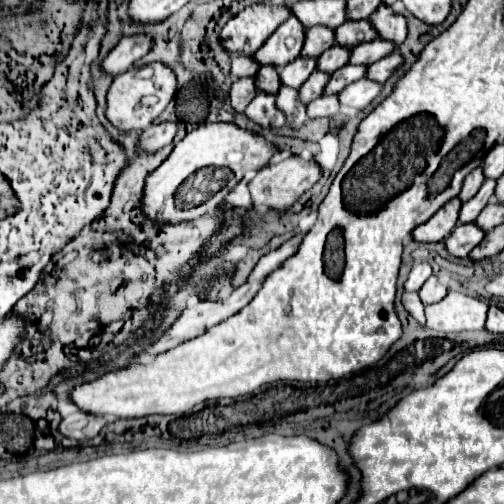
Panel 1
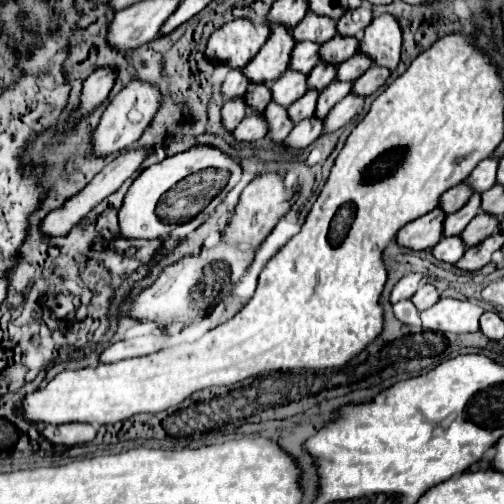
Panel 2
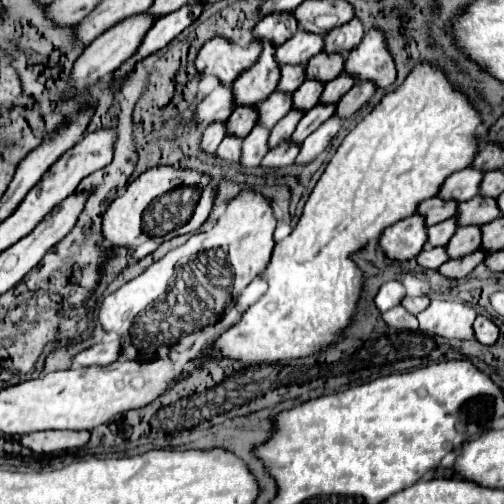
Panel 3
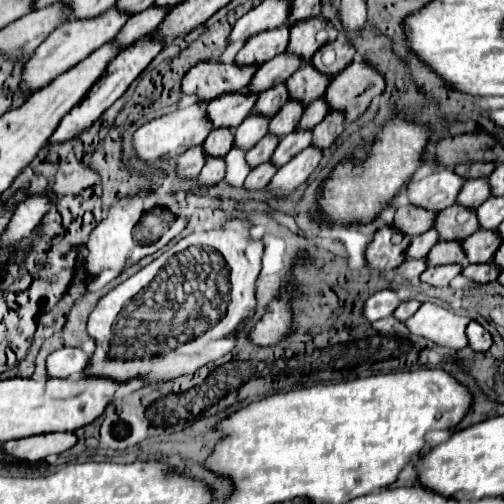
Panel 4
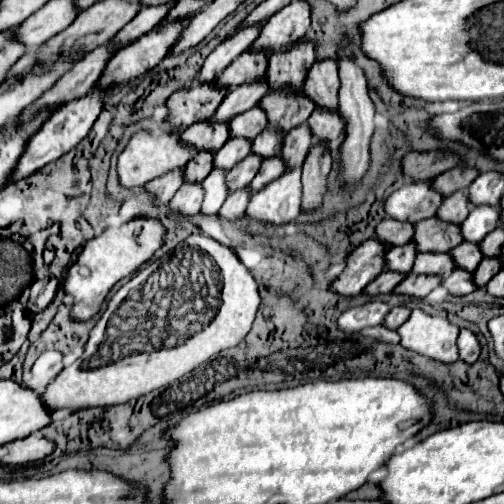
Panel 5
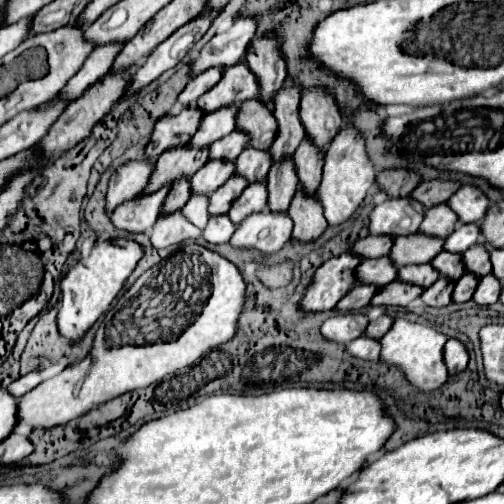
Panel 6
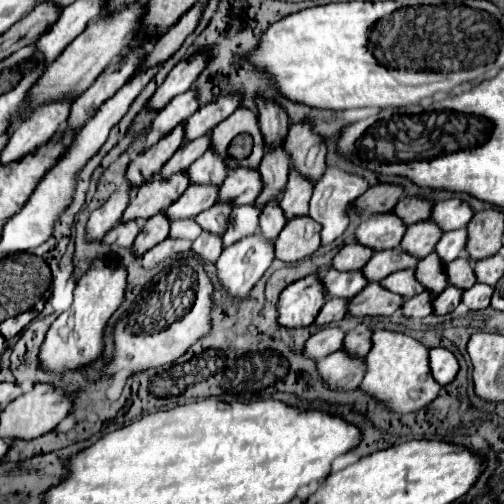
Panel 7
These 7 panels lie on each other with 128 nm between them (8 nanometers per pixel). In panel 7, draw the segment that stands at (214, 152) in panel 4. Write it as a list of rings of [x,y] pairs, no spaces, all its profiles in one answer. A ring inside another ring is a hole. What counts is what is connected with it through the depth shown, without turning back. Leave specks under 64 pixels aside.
[[[158,212],[156,216],[148,218],[138,234],[138,238],[134,240],[134,250],[138,256],[142,256],[148,248],[152,248],[152,244],[158,244],[160,240],[164,240],[170,232],[170,220],[166,216],[166,212]]]

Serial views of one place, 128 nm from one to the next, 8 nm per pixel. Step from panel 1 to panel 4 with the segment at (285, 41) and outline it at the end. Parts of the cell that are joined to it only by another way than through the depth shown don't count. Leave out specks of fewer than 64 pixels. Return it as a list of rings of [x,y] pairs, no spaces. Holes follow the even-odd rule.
[[[228,92],[224,96],[214,98],[208,104],[208,116],[212,116],[214,128],[226,126],[226,128],[236,128],[244,116],[248,116],[258,100],[258,94],[250,92]]]

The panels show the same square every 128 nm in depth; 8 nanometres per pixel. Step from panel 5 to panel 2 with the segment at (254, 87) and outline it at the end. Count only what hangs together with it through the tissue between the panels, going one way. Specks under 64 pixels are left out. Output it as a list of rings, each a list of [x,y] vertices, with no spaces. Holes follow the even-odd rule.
[[[308,12],[300,20],[300,24],[296,24],[292,34],[296,36],[296,42],[312,40],[312,42],[324,44],[336,34],[336,20],[332,20],[328,16],[320,16],[316,12]]]

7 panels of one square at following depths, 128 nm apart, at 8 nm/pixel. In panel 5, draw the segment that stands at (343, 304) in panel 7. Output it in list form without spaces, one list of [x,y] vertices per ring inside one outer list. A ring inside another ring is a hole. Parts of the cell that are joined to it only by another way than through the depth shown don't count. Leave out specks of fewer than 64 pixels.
[[[386,270],[386,272],[382,272],[382,276],[378,276],[376,280],[372,280],[372,282],[366,286],[366,292],[368,292],[368,294],[388,294],[388,292],[392,292],[404,278],[406,278],[404,272]]]

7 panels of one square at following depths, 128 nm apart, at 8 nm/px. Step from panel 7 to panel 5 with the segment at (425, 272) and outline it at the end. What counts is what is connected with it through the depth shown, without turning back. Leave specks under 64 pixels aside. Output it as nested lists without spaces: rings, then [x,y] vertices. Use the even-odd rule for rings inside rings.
[[[462,242],[460,246],[456,246],[452,250],[452,256],[456,256],[456,264],[468,272],[474,272],[484,258],[484,254],[480,252],[480,244],[472,242]]]

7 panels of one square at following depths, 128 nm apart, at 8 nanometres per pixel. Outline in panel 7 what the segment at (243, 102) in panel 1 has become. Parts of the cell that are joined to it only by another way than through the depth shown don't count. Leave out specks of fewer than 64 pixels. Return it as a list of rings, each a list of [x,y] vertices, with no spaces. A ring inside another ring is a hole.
[[[128,220],[128,222],[118,222],[114,224],[112,230],[108,230],[108,236],[104,236],[106,244],[118,244],[118,246],[130,246],[134,238],[140,234],[138,220]]]

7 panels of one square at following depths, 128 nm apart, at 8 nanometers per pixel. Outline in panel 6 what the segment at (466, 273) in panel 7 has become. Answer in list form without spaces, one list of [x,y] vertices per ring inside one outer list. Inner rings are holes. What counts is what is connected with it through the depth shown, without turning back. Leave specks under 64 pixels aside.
[[[484,242],[474,244],[472,248],[468,248],[468,252],[462,254],[466,268],[478,276],[486,276],[492,272],[492,264],[490,264],[490,252],[488,246]]]

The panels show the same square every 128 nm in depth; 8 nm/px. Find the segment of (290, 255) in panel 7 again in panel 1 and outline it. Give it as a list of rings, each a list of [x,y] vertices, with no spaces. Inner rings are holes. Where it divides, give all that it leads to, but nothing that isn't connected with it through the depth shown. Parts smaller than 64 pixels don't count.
[[[400,52],[388,54],[386,58],[378,60],[378,62],[372,64],[372,66],[368,66],[368,78],[378,80],[378,82],[386,82],[386,80],[394,74],[394,70],[402,64],[402,60],[404,60],[404,58],[402,58]]]

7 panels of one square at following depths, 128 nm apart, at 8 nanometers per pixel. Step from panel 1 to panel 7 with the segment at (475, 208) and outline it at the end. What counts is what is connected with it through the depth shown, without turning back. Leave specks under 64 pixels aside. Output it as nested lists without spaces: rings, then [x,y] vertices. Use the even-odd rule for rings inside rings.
[[[328,268],[322,276],[322,282],[326,286],[328,296],[340,296],[340,298],[354,298],[362,288],[370,284],[370,280],[364,276],[362,270],[340,272],[336,268]]]

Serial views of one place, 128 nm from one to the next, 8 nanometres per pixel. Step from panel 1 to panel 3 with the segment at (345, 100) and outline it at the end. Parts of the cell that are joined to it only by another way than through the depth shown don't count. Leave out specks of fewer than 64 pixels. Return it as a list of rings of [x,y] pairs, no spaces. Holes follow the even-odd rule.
[[[330,116],[324,124],[320,124],[320,128],[316,132],[312,132],[304,142],[302,142],[302,148],[300,148],[300,156],[296,158],[298,164],[308,164],[312,162],[328,144],[330,140],[336,136],[336,132],[340,130],[344,118],[340,116]]]

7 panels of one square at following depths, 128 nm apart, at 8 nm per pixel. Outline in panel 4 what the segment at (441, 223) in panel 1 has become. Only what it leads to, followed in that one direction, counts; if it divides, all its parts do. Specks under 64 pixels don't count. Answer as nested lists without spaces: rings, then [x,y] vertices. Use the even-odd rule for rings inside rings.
[[[392,224],[382,226],[366,250],[368,266],[380,272],[398,268],[406,260],[406,250],[410,246],[410,240],[412,238],[408,234],[400,232]]]

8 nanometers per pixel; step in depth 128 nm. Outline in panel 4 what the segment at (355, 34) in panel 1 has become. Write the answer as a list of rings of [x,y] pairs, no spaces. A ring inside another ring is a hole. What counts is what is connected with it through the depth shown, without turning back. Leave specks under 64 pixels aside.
[[[308,62],[286,80],[288,94],[292,100],[304,100],[304,104],[308,106],[312,100],[316,100],[316,96],[324,96],[330,80],[332,78],[328,74],[316,70]]]

